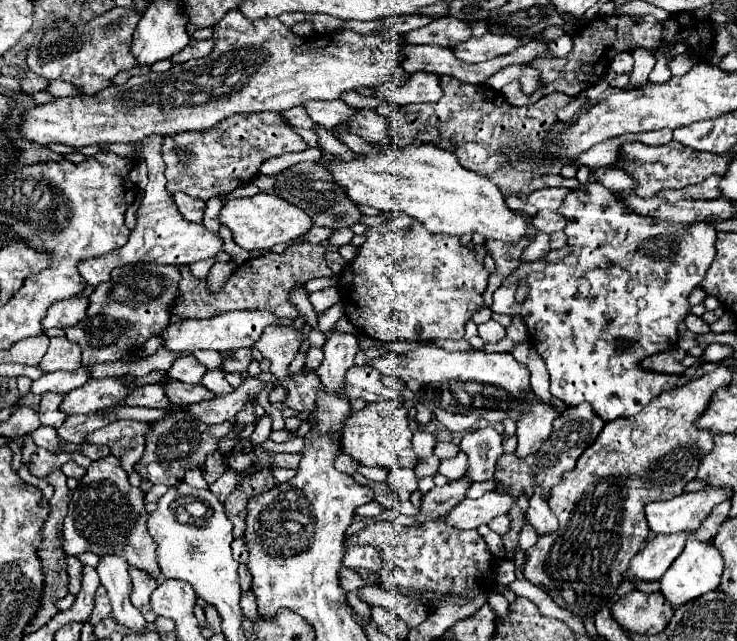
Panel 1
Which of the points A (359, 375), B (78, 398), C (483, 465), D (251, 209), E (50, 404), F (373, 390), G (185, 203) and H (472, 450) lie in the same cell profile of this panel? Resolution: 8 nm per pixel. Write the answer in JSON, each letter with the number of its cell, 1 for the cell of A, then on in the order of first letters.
{"A":1,"B":2,"C":3,"D":4,"E":5,"F":1,"G":6,"H":3}

